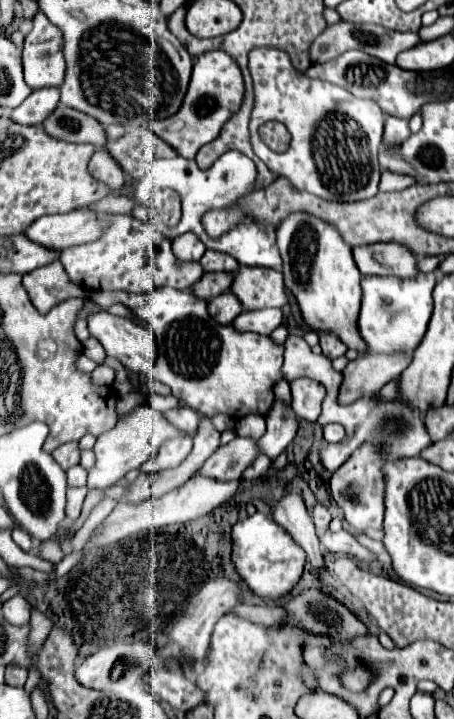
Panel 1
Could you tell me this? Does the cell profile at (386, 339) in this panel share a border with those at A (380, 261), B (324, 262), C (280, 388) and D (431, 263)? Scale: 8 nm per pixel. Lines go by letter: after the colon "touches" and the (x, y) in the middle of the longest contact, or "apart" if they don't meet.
A: touches (391, 275)
B: touches (359, 313)
C: apart
D: touches (427, 272)

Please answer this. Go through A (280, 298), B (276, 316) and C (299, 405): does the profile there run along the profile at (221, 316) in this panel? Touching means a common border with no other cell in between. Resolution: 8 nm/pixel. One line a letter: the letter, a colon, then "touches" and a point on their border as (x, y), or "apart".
A: touches (237, 299)
B: touches (236, 317)
C: apart

